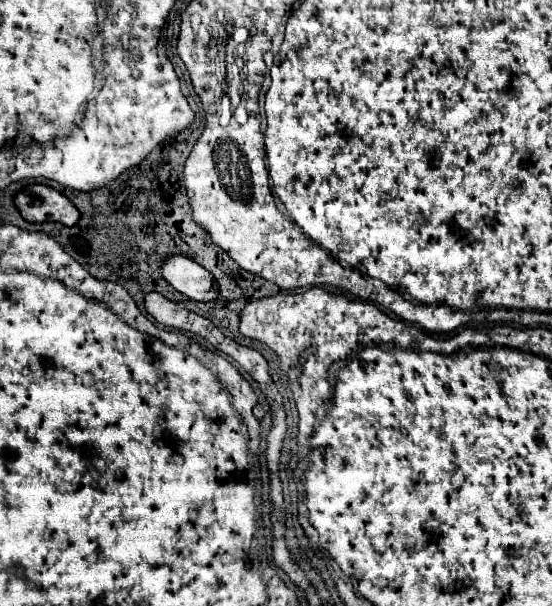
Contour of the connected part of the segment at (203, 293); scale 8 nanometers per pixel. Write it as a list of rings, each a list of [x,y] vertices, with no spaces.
[[[174,255],[168,257],[162,267],[162,277],[180,293],[184,293],[192,301],[216,301],[218,299],[218,283],[210,271],[206,271],[196,261]]]

